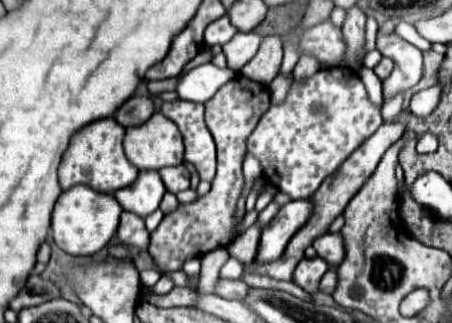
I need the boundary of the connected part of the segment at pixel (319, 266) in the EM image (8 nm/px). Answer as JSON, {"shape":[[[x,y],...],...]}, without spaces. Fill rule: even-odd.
{"shape":[[[317,256],[317,258],[311,258],[311,260],[309,260],[309,258],[303,258],[303,260],[297,264],[295,272],[293,272],[293,282],[295,282],[297,286],[301,286],[303,290],[307,290],[307,292],[317,292],[319,280],[321,280],[321,276],[323,276],[327,270],[329,270],[327,262],[321,260],[319,256]]]}

